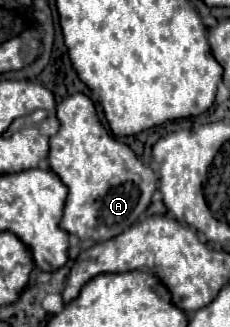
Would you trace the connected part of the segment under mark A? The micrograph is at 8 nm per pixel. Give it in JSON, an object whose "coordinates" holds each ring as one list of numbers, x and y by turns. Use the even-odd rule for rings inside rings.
{"coordinates":[[74,94,56,108,60,130,50,138,50,170,66,184,68,198,60,226,78,236,100,244,130,228,148,208,156,190,156,176,122,142,114,140,100,124,92,100]]}

